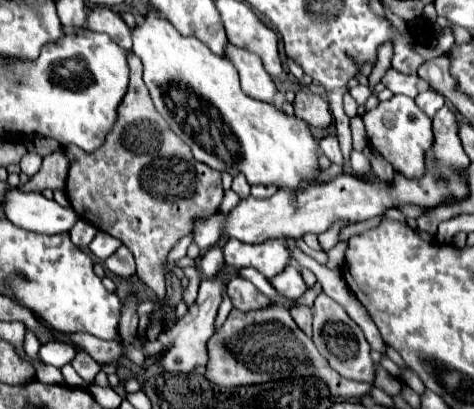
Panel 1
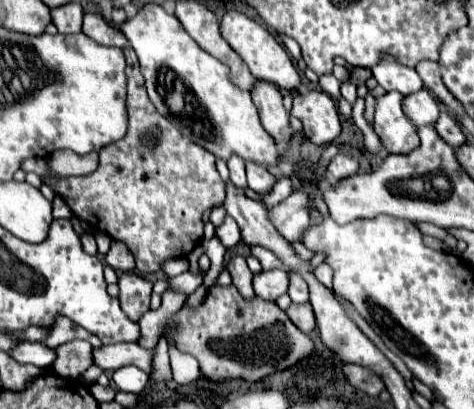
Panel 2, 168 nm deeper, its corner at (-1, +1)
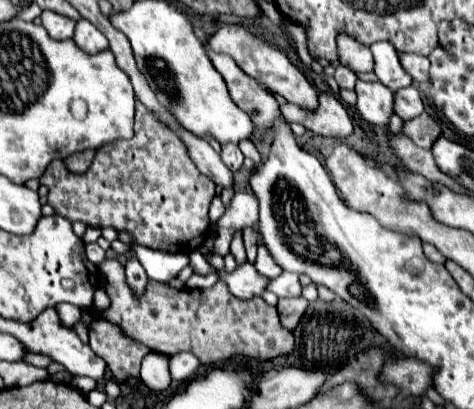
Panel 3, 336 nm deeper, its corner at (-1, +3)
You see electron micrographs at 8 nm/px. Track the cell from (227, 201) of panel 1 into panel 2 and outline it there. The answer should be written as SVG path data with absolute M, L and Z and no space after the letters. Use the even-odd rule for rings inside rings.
M214 237L212 241L204 241L202 245L204 245L204 249L206 249L206 255L208 255L210 261L212 261L212 267L208 269L208 273L206 273L206 277L204 277L204 287L212 287L212 283L216 281L218 273L220 273L222 267L224 267L226 247L218 241L218 237Z

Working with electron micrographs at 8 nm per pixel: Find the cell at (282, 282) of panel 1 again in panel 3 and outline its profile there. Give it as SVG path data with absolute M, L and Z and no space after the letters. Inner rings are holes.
M248 261L238 265L232 273L226 273L226 271L218 271L218 277L220 281L226 283L228 291L232 295L236 295L238 299L252 299L252 297L258 297L270 279L264 279L264 275L260 275L254 265L250 265Z

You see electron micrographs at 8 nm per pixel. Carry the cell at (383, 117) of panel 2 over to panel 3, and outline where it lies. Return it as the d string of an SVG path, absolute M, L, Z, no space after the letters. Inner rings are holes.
M356 81L356 109L358 113L374 123L374 125L388 125L394 103L394 95L388 87L384 87L378 81Z

